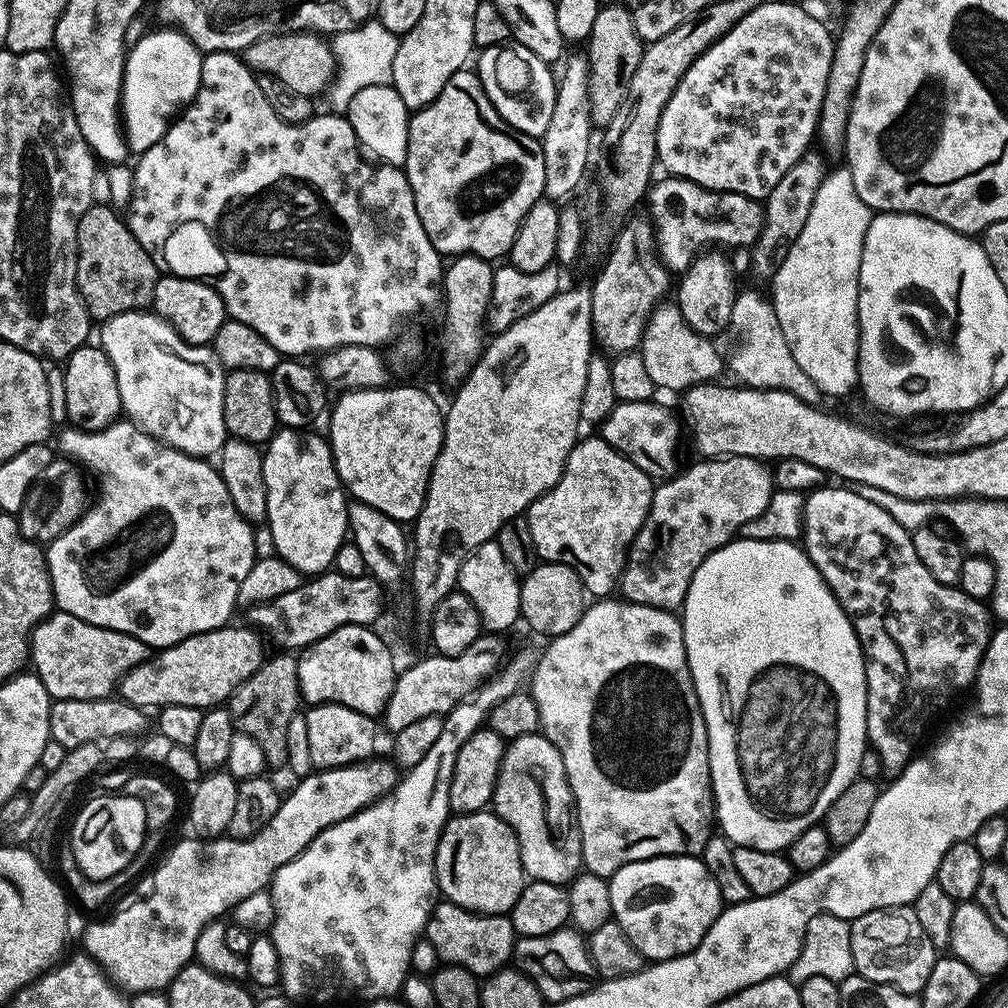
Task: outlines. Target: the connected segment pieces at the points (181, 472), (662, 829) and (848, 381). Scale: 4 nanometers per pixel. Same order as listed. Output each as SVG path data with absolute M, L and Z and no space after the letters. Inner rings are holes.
M127 418L117 419L115 423L99 428L96 432L84 432L80 428L65 427L60 436L60 448L68 456L81 460L94 475L100 479L100 497L96 505L90 507L81 515L75 524L60 534L47 545L46 559L48 561L48 577L52 583L52 599L55 607L66 614L74 614L74 618L82 618L82 622L90 622L94 626L102 626L106 630L118 630L122 634L130 634L148 645L149 649L174 647L192 635L200 635L206 631L213 631L227 625L233 618L232 611L238 608L236 599L238 590L242 586L246 574L250 574L250 566L254 566L258 559L256 552L256 536L253 525L249 524L242 514L230 502L230 490L226 490L226 482L222 482L219 467L212 468L207 459L191 456L177 448L163 444L161 440L148 432L144 432L139 425Z
M600 598L585 607L574 630L566 630L566 634L551 637L547 644L548 649L538 656L530 674L530 691L538 706L540 732L556 747L558 754L562 754L562 762L566 766L572 802L576 805L576 824L580 828L583 867L595 876L610 878L630 862L649 860L655 856L699 857L708 840L714 835L714 797L708 757L708 731L686 658L681 617L667 608L629 604L623 598Z
M847 166L833 167L824 177L822 186L818 186L818 194L814 194L814 206L810 206L806 226L802 227L802 232L794 238L792 244L787 246L770 276L770 299L778 314L778 326L782 326L782 334L786 334L786 342L794 354L794 362L802 366L803 372L810 377L810 382L814 382L825 397L848 396L858 388L858 290L862 246L866 242L866 230L873 215L866 202L858 198L858 190L854 190L854 178Z

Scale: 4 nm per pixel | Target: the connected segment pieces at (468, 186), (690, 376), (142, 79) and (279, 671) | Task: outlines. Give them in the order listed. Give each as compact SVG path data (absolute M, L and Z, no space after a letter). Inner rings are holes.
M461 70L454 73L450 82L446 82L446 86L442 86L442 94L438 94L438 98L434 98L434 102L430 102L425 108L417 108L411 113L408 121L408 153L406 154L406 162L402 167L410 182L410 190L414 194L414 206L418 210L422 230L426 230L426 234L433 246L436 247L436 251L447 254L449 257L467 254L481 256L483 260L493 262L499 261L499 256L507 257L514 246L514 238L518 234L518 226L522 222L522 218L526 218L530 206L537 204L545 195L545 163L543 162L541 141L535 136L514 130L514 126L510 126L500 117L498 110L490 102L480 77L472 70Z
M666 302L657 307L648 326L644 331L644 337L640 339L639 354L642 362L646 362L646 371L657 386L657 389L665 388L668 392L683 393L695 384L707 384L715 381L720 371L725 371L726 360L720 357L720 352L715 348L713 341L707 336L698 334L682 318L679 308L675 303Z
M161 27L161 32L144 36L129 47L124 62L122 93L122 126L128 147L139 154L150 150L168 133L168 126L191 104L200 89L202 53L183 32Z
M292 654L270 655L261 667L250 674L241 685L237 686L230 699L232 720L236 730L242 734L250 734L266 754L269 765L287 765L286 730L290 730L290 722L301 711L302 697L298 682L297 657Z

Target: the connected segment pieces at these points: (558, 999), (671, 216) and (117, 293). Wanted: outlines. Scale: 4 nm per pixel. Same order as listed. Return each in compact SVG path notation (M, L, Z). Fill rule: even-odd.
M571 926L541 936L522 936L517 939L512 960L515 967L532 979L545 1001L559 1006L564 1000L581 996L597 983L596 967L588 953L585 937Z
M668 176L667 178L663 179L664 180L657 179L655 183L649 187L646 197L646 210L653 220L653 227L656 229L654 244L655 247L660 247L660 252L658 251L659 259L662 261L664 267L668 269L669 273L682 274L690 265L692 265L692 263L694 263L697 256L701 255L701 253L703 253L705 250L715 249L712 248L715 246L715 244L717 244L717 246L720 248L727 248L727 250L752 246L755 245L756 240L762 234L764 226L764 205L761 203L761 201L751 200L751 198L748 196L734 194L733 192L709 192L708 189L698 186L694 182L690 182L689 180L679 180L677 176Z
M92 203L78 222L76 239L76 285L89 317L103 322L118 314L147 309L157 279L157 261L134 238L125 217L108 204Z

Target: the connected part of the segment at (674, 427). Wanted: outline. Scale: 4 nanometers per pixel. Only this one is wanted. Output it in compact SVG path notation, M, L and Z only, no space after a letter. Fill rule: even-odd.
M652 400L646 402L620 402L616 409L609 413L599 425L598 432L607 444L614 450L622 453L638 470L642 470L647 476L652 477L653 481L663 482L677 475L676 468L676 447L680 444L680 432L682 433L677 417L667 412L662 405L656 404Z

